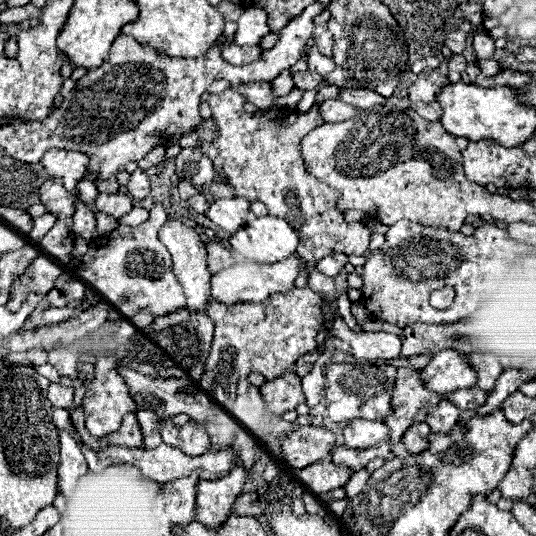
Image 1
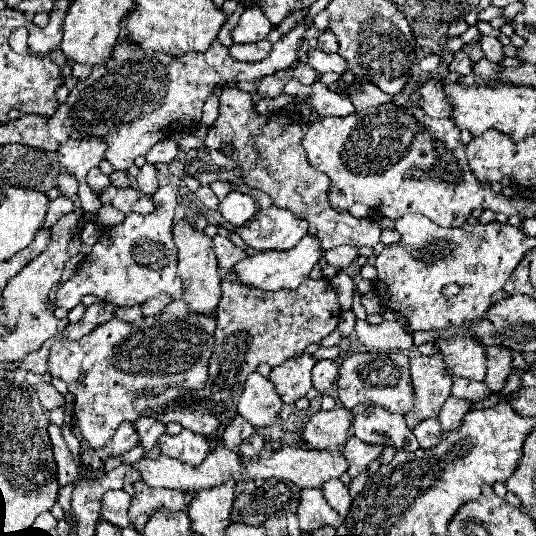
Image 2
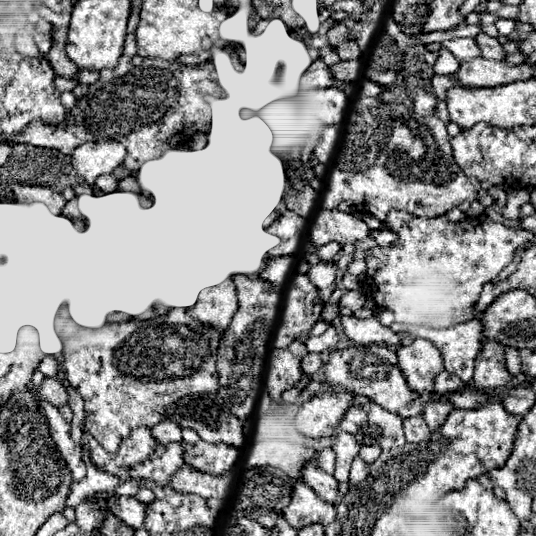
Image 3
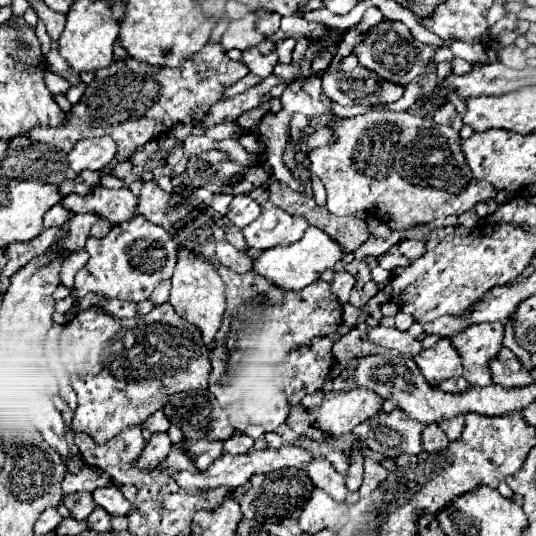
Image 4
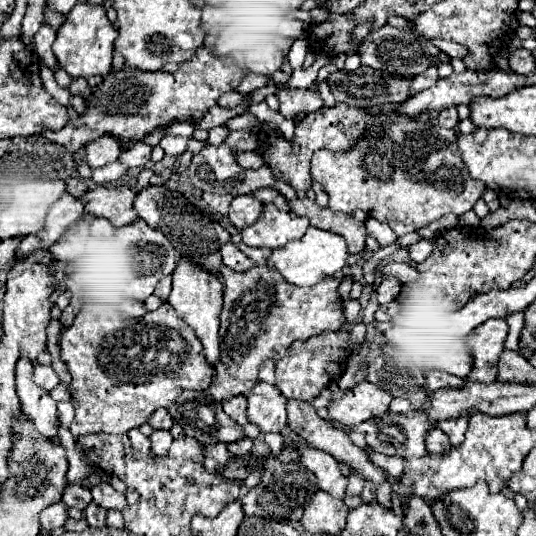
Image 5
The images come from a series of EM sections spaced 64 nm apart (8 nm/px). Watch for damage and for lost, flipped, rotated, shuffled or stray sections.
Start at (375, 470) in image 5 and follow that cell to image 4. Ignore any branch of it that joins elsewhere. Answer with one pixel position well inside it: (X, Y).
(298, 419)

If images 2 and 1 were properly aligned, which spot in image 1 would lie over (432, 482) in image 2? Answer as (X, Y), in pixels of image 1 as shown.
(425, 490)

